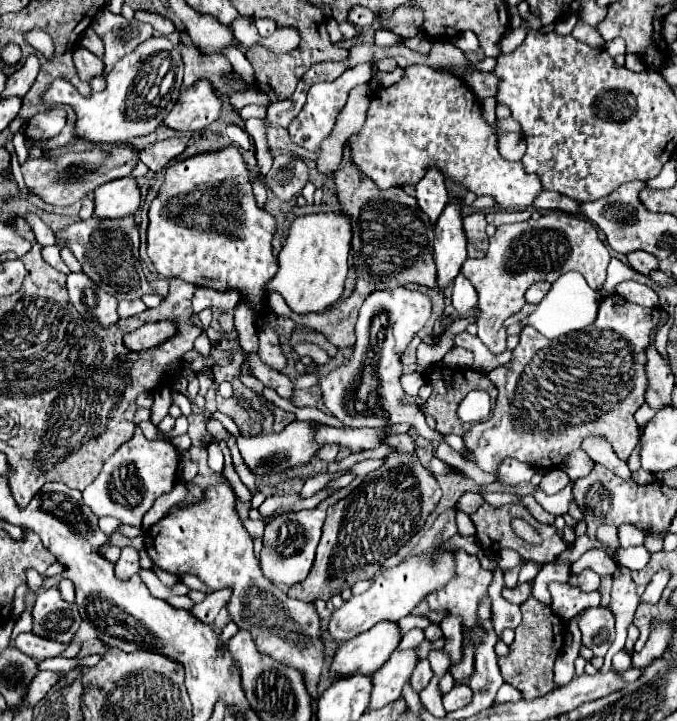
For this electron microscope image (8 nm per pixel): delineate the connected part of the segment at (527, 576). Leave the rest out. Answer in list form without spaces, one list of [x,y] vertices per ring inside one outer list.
[[[525,563],[525,565],[521,567],[521,573],[519,573],[519,583],[523,583],[523,581],[533,581],[535,575],[539,573],[539,569],[541,569],[539,563]]]

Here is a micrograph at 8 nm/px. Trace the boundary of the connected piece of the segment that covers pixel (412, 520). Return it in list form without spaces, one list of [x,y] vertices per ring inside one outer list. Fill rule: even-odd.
[[[395,435],[385,443],[395,445],[397,451],[385,457],[385,465],[369,473],[349,497],[327,509],[313,567],[305,581],[289,587],[289,597],[305,603],[313,603],[317,599],[329,601],[333,595],[351,589],[357,581],[373,579],[383,561],[395,555],[409,537],[425,525],[427,515],[439,503],[441,489],[435,485],[435,477],[431,477],[431,473],[421,465],[411,437]]]

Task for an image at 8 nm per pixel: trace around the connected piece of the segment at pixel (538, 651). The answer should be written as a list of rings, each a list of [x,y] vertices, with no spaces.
[[[529,597],[519,607],[523,611],[523,621],[515,629],[515,641],[509,645],[509,655],[497,657],[497,659],[499,659],[499,669],[503,675],[503,681],[513,685],[515,689],[519,689],[523,699],[531,701],[531,699],[543,697],[545,693],[557,689],[557,685],[553,681],[553,663],[555,663],[557,655],[561,653],[565,627],[561,623],[561,619],[551,611],[551,607],[537,601],[535,597]]]

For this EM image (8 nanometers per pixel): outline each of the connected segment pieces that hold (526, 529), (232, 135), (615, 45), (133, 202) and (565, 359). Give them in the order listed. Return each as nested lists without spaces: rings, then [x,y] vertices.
[[[513,519],[513,529],[517,529],[517,533],[521,533],[521,539],[525,541],[533,541],[533,543],[541,543],[541,537],[537,535],[537,531],[529,525],[525,525],[525,521],[521,519]]]
[[[227,125],[227,137],[233,141],[233,145],[237,145],[239,149],[249,149],[251,147],[251,141],[249,141],[249,135],[239,129],[237,125]]]
[[[616,38],[612,41],[606,42],[604,45],[605,51],[609,53],[612,57],[615,57],[616,55],[626,54],[626,45],[623,39]]]
[[[123,177],[101,185],[95,191],[95,215],[107,217],[129,217],[139,207],[139,189],[133,177]]]
[[[607,295],[607,297],[603,297],[601,303],[599,303],[597,321],[595,321],[591,327],[583,329],[583,331],[577,331],[577,333],[571,333],[571,335],[563,335],[563,337],[559,337],[559,339],[547,339],[547,337],[543,337],[541,333],[537,333],[537,329],[533,329],[531,325],[525,327],[525,329],[521,331],[521,341],[519,341],[519,345],[513,349],[511,363],[507,365],[507,379],[505,379],[503,389],[499,389],[499,395],[497,395],[495,409],[493,409],[491,417],[489,417],[487,421],[483,421],[483,423],[475,423],[475,425],[463,435],[465,449],[471,451],[471,455],[465,457],[465,459],[471,461],[471,463],[475,463],[475,465],[477,465],[481,471],[485,471],[485,473],[497,473],[499,463],[501,463],[503,459],[507,459],[507,457],[517,459],[517,461],[521,461],[521,463],[527,463],[527,465],[531,465],[531,467],[535,467],[535,469],[557,469],[557,467],[561,467],[561,463],[565,461],[565,457],[567,457],[571,451],[575,451],[575,449],[581,447],[581,441],[583,441],[585,437],[589,437],[589,435],[603,435],[603,437],[607,437],[609,443],[613,445],[613,451],[617,453],[617,457],[623,459],[623,461],[627,461],[627,457],[631,455],[631,451],[633,451],[635,445],[637,445],[637,435],[639,435],[639,425],[637,425],[637,421],[635,421],[633,415],[631,415],[631,405],[639,405],[639,407],[641,407],[641,405],[645,403],[645,399],[643,399],[645,385],[647,385],[647,375],[645,375],[645,347],[653,343],[651,331],[659,325],[659,319],[661,319],[659,309],[645,309],[645,307],[641,307],[641,305],[635,305],[635,303],[625,301],[621,295]]]

